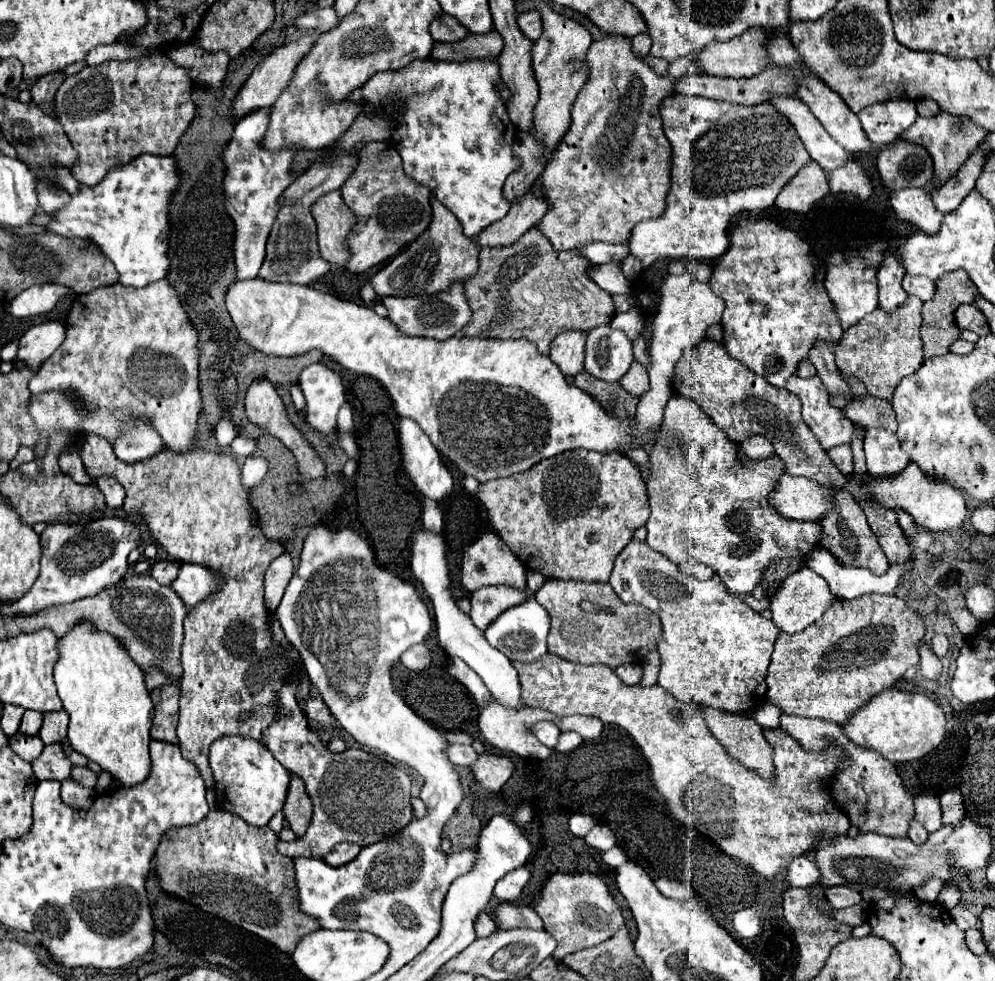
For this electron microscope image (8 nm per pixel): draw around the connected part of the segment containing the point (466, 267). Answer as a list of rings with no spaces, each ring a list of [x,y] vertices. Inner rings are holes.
[[[432,195],[432,221],[428,229],[412,241],[402,255],[396,255],[386,267],[382,267],[374,277],[372,285],[380,297],[384,295],[436,295],[448,291],[452,283],[464,283],[478,271],[478,245],[464,237],[460,221],[456,215],[446,209],[436,195]]]

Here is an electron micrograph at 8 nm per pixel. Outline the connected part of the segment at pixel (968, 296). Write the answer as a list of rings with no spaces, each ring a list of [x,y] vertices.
[[[958,269],[954,273],[944,273],[938,281],[936,281],[936,295],[932,301],[926,301],[922,307],[922,329],[920,335],[924,339],[924,357],[936,357],[936,355],[946,355],[950,345],[960,339],[960,329],[954,321],[954,311],[964,305],[964,303],[974,303],[976,301],[978,289],[972,283],[972,279],[968,277],[968,273],[964,269]]]

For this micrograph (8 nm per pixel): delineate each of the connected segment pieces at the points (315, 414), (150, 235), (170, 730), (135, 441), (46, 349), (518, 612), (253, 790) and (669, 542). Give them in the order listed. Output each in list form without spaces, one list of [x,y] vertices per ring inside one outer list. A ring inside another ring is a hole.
[[[322,363],[308,365],[298,377],[298,385],[306,397],[304,419],[306,423],[322,435],[332,435],[336,431],[336,415],[344,403],[344,385],[340,375]]]
[[[140,155],[136,161],[116,167],[116,171],[108,173],[108,179],[102,179],[100,187],[84,187],[78,195],[72,195],[72,201],[62,211],[54,213],[54,221],[48,225],[48,231],[60,233],[64,237],[84,237],[92,239],[108,259],[116,265],[120,275],[118,283],[130,287],[146,287],[158,279],[164,279],[168,273],[168,257],[164,255],[164,247],[168,247],[168,199],[172,199],[172,191],[176,191],[176,183],[180,177],[176,175],[176,163],[170,157],[160,155]]]
[[[168,685],[162,689],[152,691],[152,701],[154,701],[154,725],[152,725],[152,739],[160,741],[170,741],[176,743],[176,727],[178,727],[178,697],[180,697],[180,687],[178,685]]]
[[[134,423],[112,447],[120,461],[136,463],[160,453],[164,449],[164,441],[156,435],[156,431],[152,431],[152,423]]]
[[[40,323],[28,329],[20,339],[18,359],[32,367],[36,373],[40,365],[58,349],[58,341],[62,341],[64,335],[66,329],[60,323]]]
[[[528,597],[528,601],[504,611],[498,615],[486,629],[484,629],[484,639],[490,641],[490,645],[498,651],[502,651],[510,661],[534,661],[540,659],[542,655],[548,653],[546,647],[546,635],[550,629],[550,619],[544,607],[540,607],[534,597]]]
[[[224,735],[210,745],[208,757],[216,781],[216,803],[220,809],[238,815],[254,827],[264,827],[272,815],[282,809],[290,773],[262,741],[242,735]]]
[[[672,395],[664,409],[662,429],[666,437],[680,435],[684,445],[684,455],[680,461],[678,447],[668,447],[668,439],[662,437],[662,445],[652,447],[648,455],[648,481],[646,495],[650,503],[650,519],[646,521],[646,543],[650,549],[662,553],[672,563],[682,565],[690,559],[696,559],[714,569],[718,579],[730,589],[730,593],[746,593],[760,583],[760,569],[764,569],[772,559],[778,557],[798,557],[804,559],[818,543],[820,543],[820,525],[802,523],[802,521],[786,521],[780,515],[772,515],[768,507],[764,507],[764,495],[768,495],[768,487],[784,475],[784,463],[778,457],[768,457],[762,461],[748,459],[740,445],[732,443],[724,431],[720,431],[704,411],[684,399],[682,395]]]

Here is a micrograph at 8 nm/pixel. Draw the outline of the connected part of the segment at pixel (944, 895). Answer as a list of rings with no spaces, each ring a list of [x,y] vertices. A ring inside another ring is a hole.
[[[946,885],[938,895],[938,903],[944,909],[954,909],[960,903],[960,887],[958,885]]]

